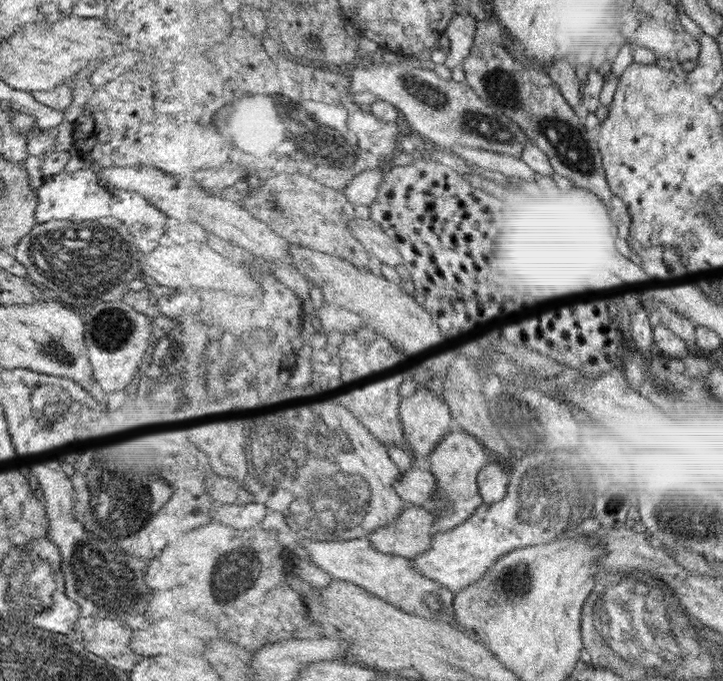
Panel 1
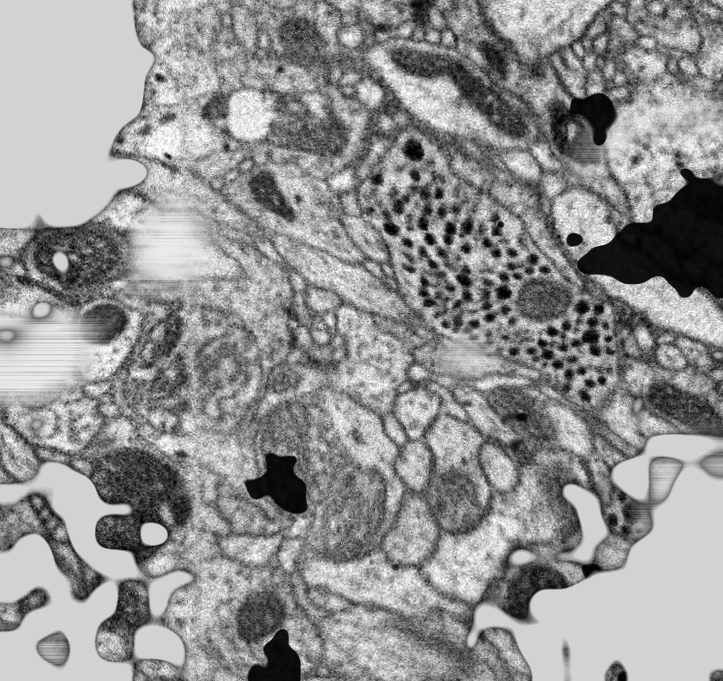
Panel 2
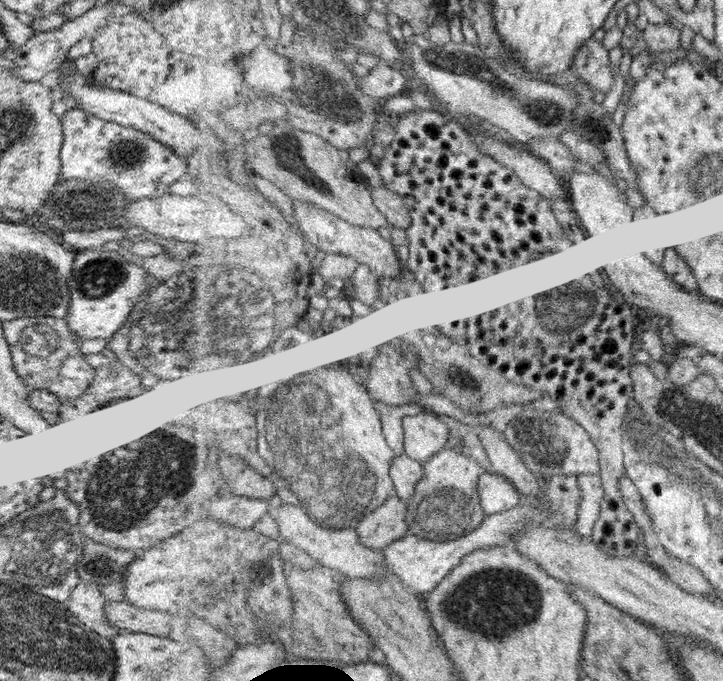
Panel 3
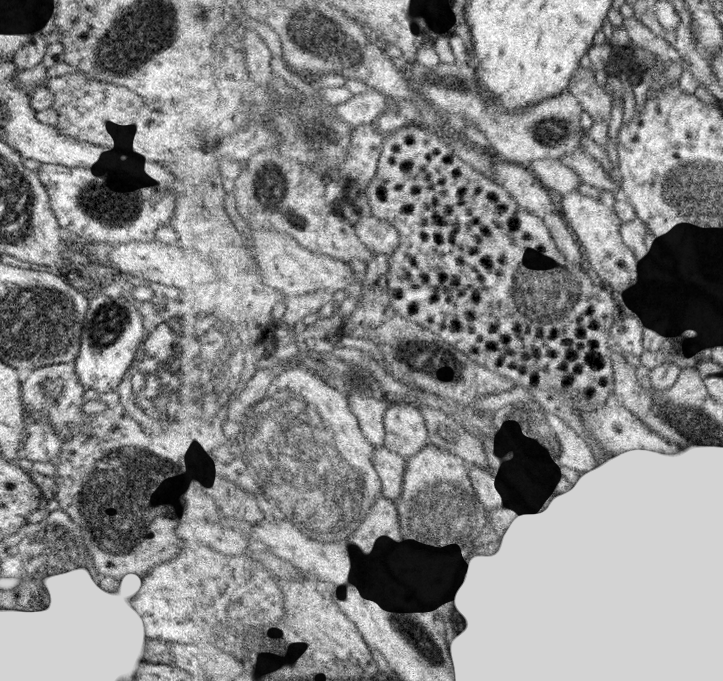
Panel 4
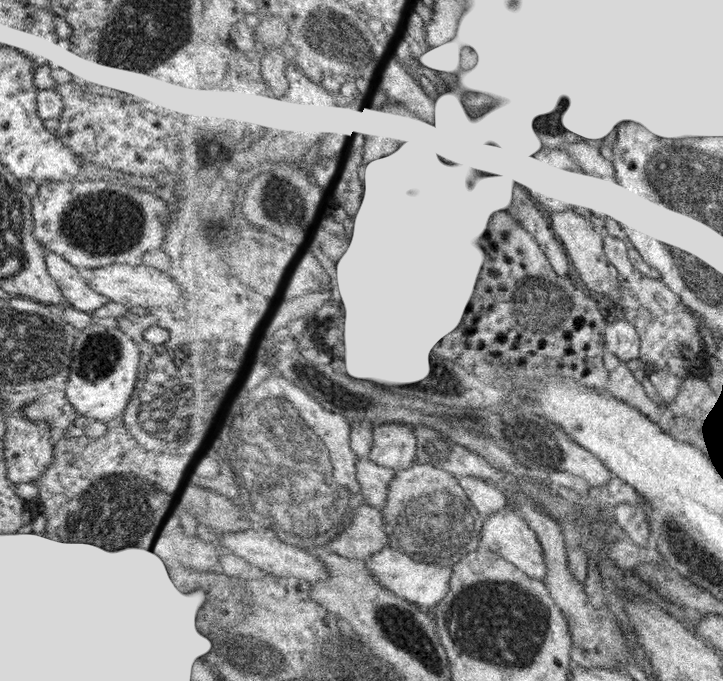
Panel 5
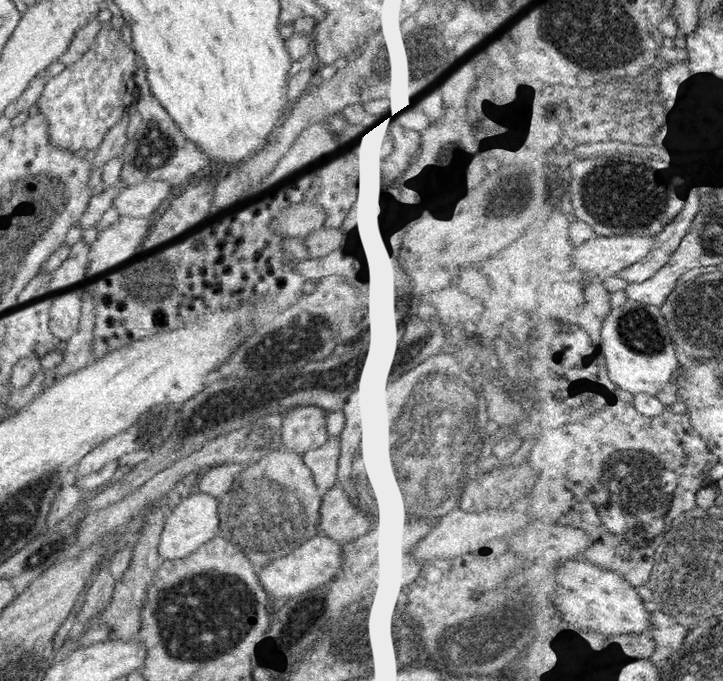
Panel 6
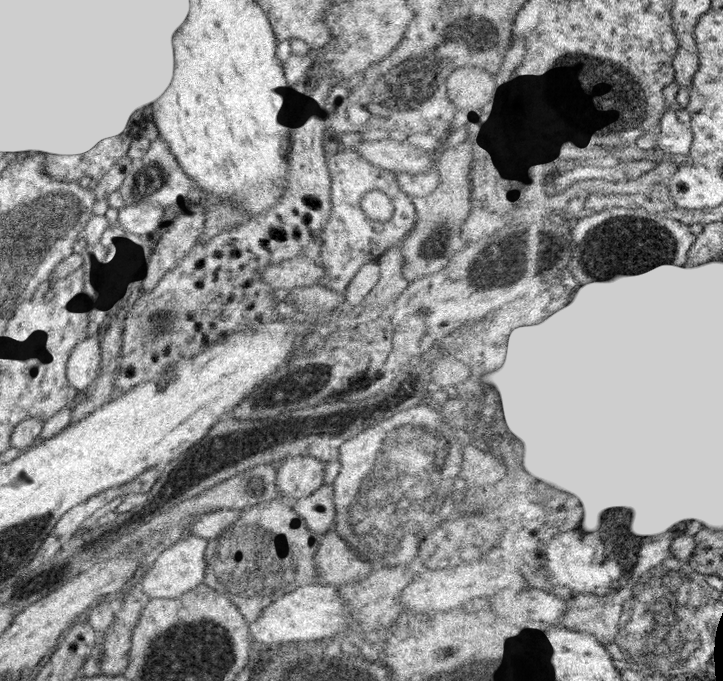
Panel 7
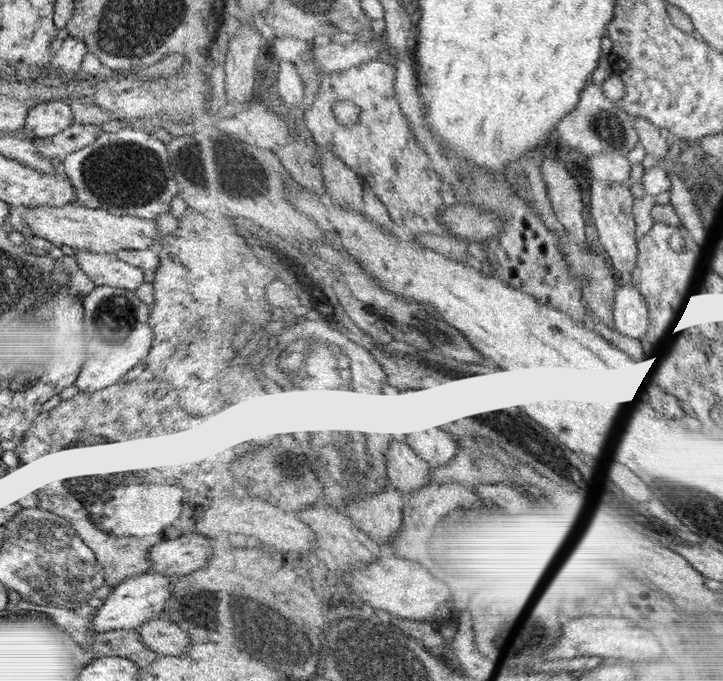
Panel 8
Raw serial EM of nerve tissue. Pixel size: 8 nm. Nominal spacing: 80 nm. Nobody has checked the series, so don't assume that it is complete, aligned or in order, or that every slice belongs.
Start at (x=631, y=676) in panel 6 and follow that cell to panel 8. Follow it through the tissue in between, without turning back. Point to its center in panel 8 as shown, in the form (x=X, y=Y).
(x=105, y=677)

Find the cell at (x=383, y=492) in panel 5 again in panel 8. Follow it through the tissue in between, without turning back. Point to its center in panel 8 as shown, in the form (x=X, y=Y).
(x=407, y=471)

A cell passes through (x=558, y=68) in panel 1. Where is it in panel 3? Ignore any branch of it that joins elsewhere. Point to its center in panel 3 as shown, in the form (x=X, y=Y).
(x=592, y=60)

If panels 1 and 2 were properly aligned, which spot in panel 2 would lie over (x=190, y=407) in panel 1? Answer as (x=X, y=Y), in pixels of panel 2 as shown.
(x=189, y=389)

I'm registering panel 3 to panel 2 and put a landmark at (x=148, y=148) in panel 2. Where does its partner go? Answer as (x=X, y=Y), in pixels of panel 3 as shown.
(x=170, y=98)

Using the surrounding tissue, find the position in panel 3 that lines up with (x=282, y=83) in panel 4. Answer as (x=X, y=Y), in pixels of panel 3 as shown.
(x=291, y=52)

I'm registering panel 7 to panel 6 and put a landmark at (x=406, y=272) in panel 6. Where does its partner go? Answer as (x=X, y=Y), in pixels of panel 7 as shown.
(x=386, y=333)

